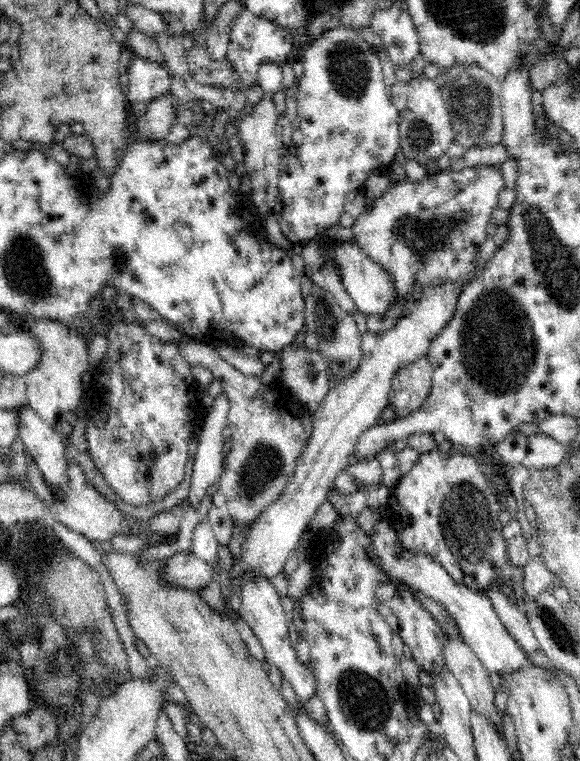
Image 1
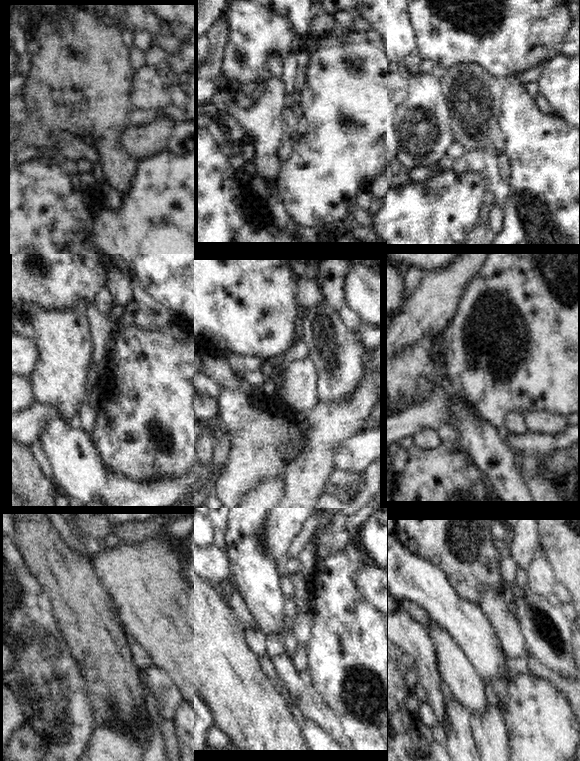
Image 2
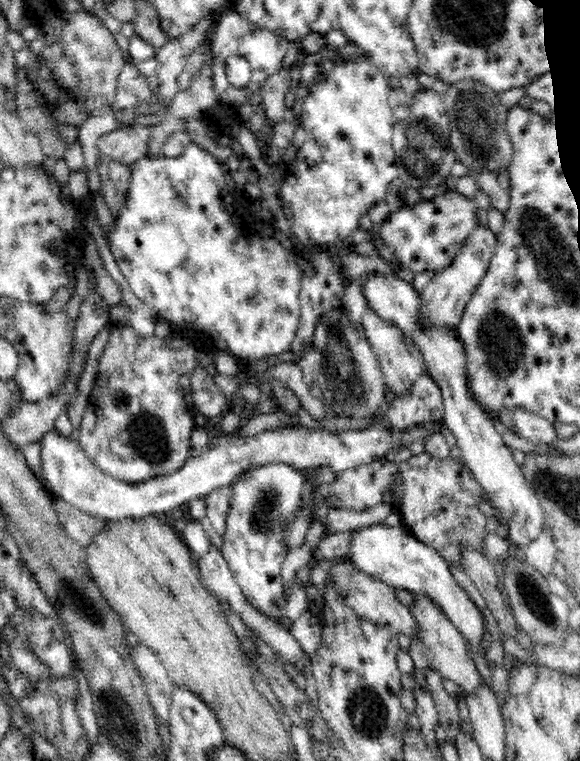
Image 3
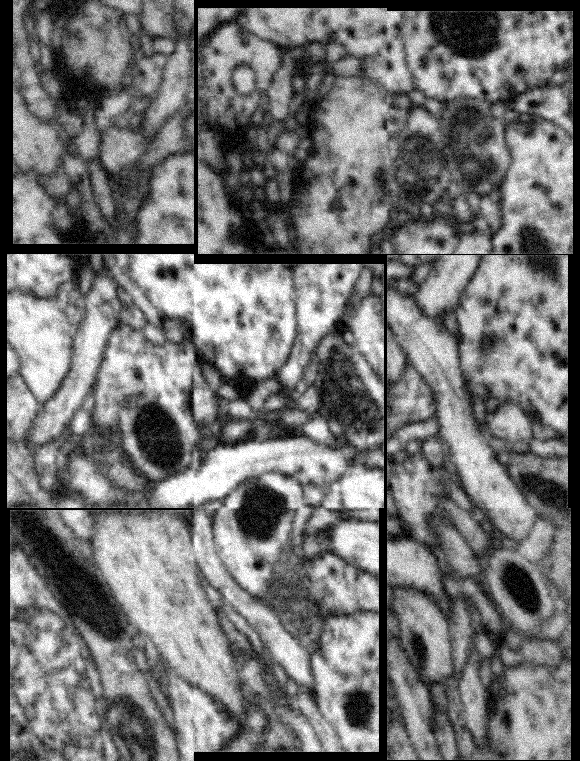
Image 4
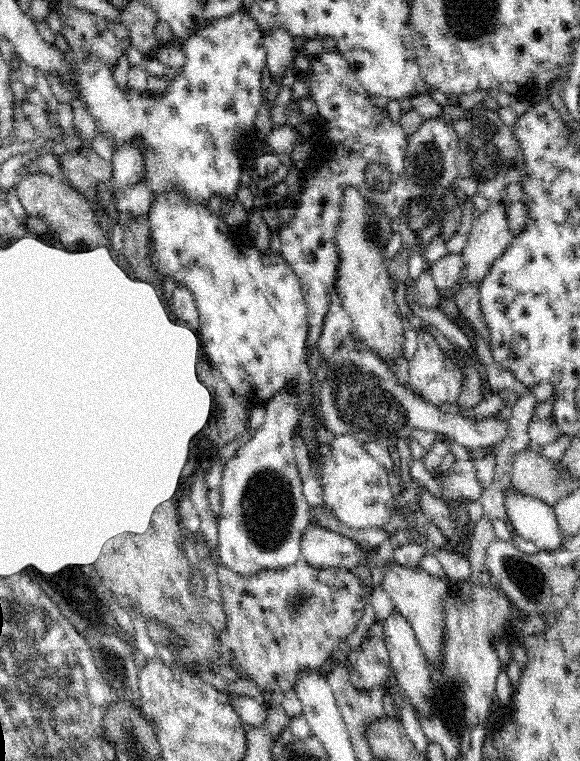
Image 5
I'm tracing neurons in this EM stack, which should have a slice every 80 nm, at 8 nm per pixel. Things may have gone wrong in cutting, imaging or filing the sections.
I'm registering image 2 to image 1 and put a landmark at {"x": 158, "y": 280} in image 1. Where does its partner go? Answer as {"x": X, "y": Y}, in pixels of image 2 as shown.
{"x": 170, "y": 278}

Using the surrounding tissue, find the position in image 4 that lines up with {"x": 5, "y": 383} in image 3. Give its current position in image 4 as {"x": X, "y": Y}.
{"x": 12, "y": 383}

